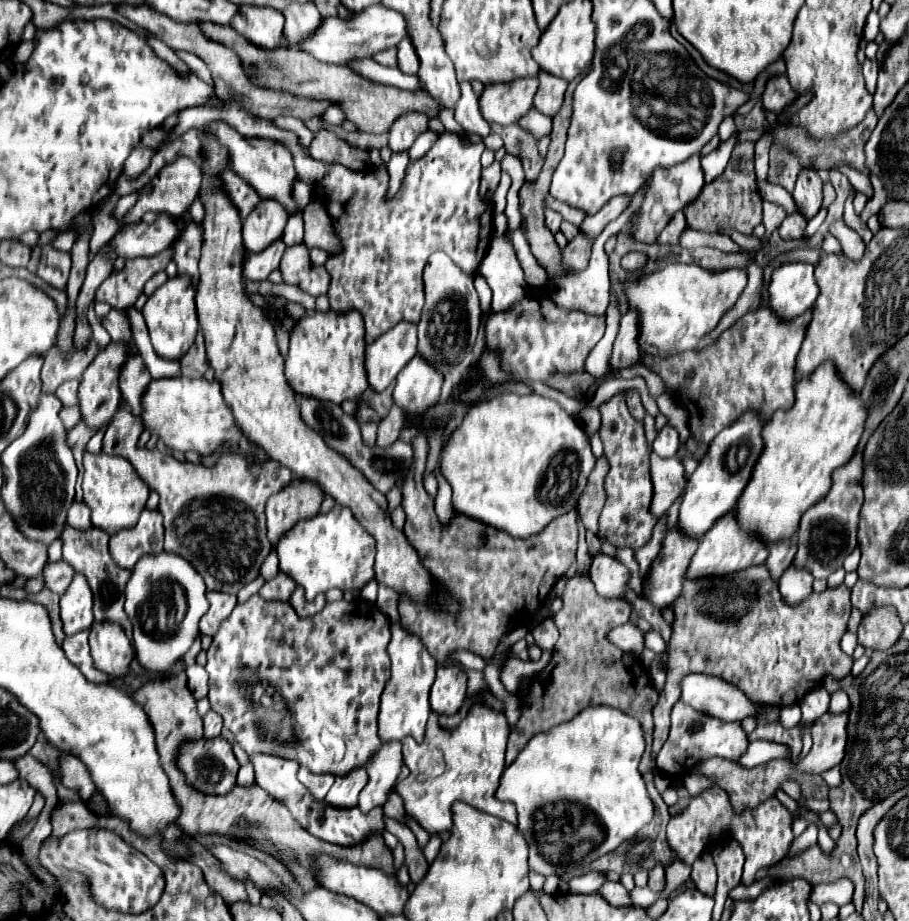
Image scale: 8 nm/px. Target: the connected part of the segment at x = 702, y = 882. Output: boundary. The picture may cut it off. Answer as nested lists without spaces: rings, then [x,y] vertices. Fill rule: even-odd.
[[[704,851],[692,865],[692,881],[696,889],[700,889],[704,895],[714,895],[716,891],[716,865],[708,851]]]

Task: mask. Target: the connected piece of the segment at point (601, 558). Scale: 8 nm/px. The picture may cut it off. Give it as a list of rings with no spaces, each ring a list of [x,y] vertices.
[[[596,553],[590,565],[590,579],[602,599],[622,599],[630,579],[630,569],[614,557]]]

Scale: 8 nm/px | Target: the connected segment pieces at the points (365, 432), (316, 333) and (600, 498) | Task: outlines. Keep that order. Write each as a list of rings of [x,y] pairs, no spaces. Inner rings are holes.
[[[370,421],[370,423],[364,423],[360,427],[362,427],[362,439],[364,439],[364,443],[368,447],[372,447],[376,443],[376,429],[378,429],[378,425]]]
[[[358,311],[348,313],[306,313],[298,319],[290,331],[290,349],[284,359],[286,381],[292,391],[302,397],[324,399],[332,403],[342,403],[346,399],[358,399],[366,389],[366,369],[364,369],[364,327],[362,315]]]
[[[600,457],[596,461],[596,467],[594,471],[590,473],[590,479],[588,479],[588,485],[584,489],[584,493],[580,495],[580,501],[578,501],[578,513],[582,517],[582,523],[588,531],[596,533],[598,531],[598,517],[600,517],[600,511],[604,507],[604,477],[608,473],[608,463],[604,457]]]

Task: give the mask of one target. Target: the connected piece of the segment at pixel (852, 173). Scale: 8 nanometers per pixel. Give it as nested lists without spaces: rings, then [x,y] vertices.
[[[840,162],[833,165],[830,170],[833,169],[840,170],[845,174],[856,192],[864,193],[868,199],[873,197],[874,191],[868,175],[865,175],[854,168],[849,168],[846,162]]]

